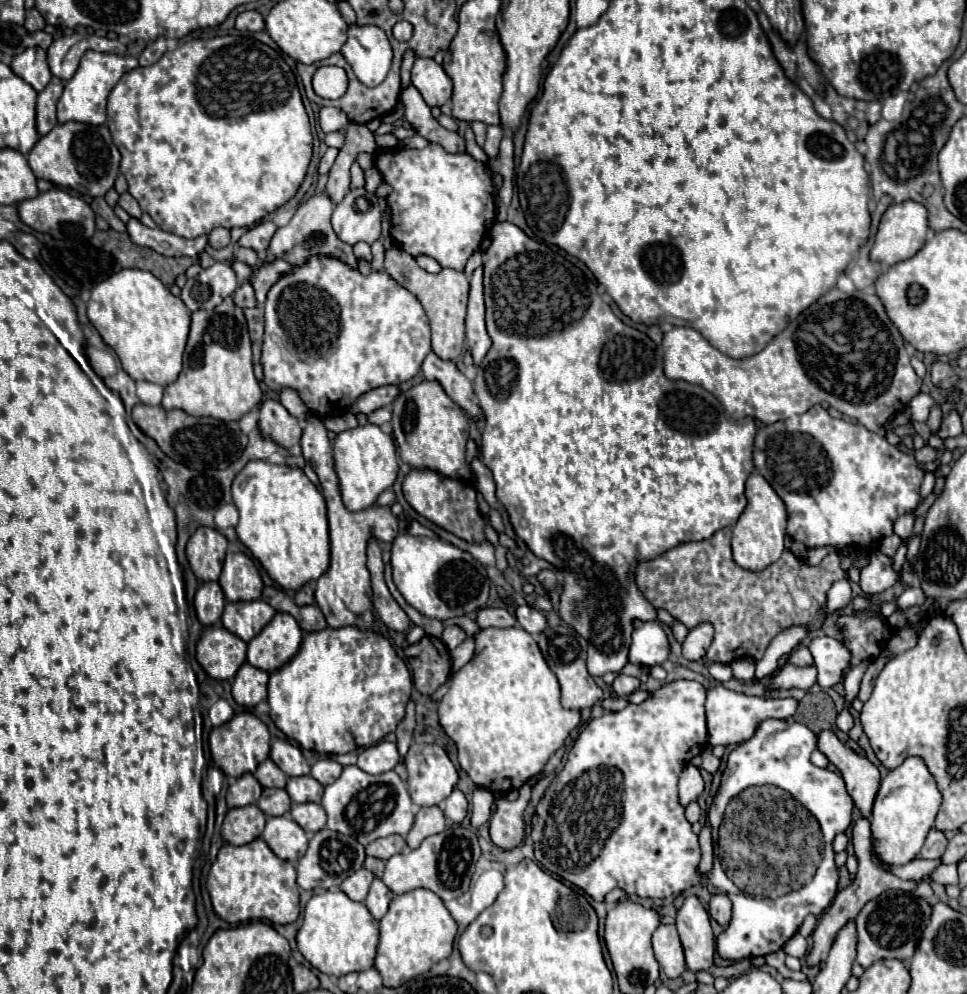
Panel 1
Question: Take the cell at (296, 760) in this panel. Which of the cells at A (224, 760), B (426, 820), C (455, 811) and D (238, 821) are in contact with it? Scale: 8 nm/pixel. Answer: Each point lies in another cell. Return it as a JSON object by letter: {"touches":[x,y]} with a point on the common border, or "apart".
{"A":{"touches":[269,748]},"B":"apart","C":"apart","D":"apart"}

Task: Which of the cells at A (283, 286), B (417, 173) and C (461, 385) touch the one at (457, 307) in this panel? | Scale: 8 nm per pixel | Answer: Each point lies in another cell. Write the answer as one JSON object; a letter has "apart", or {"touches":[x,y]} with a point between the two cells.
{"A":{"touches":[418,300]},"B":{"touches":[406,251]},"C":{"touches":[442,358]}}

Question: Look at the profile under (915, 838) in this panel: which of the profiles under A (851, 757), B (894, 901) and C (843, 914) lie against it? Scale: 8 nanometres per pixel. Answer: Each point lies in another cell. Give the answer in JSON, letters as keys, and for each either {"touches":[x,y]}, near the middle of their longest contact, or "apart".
{"A":{"touches":[874,799]},"B":"apart","C":{"touches":[871,834]}}

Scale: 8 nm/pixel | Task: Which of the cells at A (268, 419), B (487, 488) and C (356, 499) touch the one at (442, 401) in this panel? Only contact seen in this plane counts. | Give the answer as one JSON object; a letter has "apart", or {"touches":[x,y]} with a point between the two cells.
{"A":"apart","B":{"touches":[473,473]},"C":{"touches":[395,444]}}

